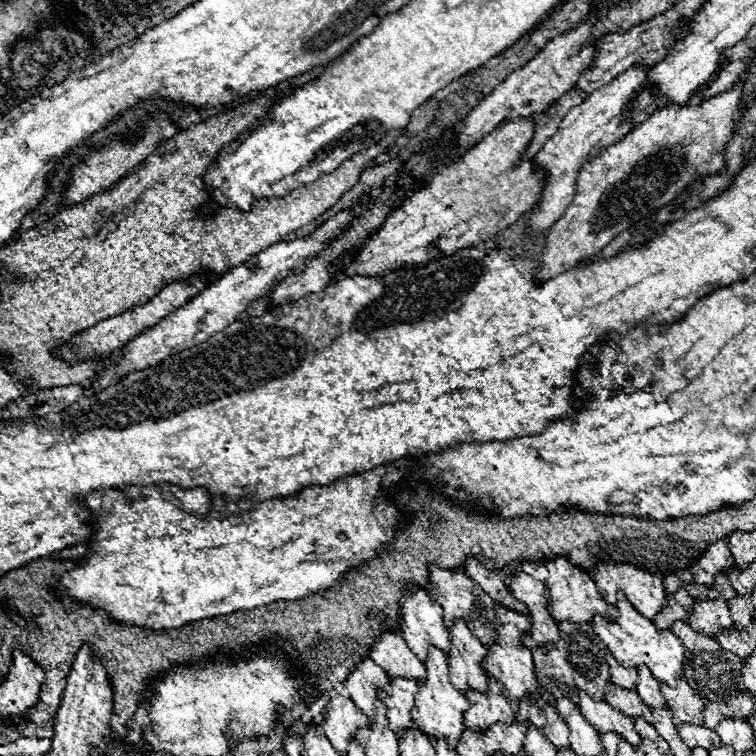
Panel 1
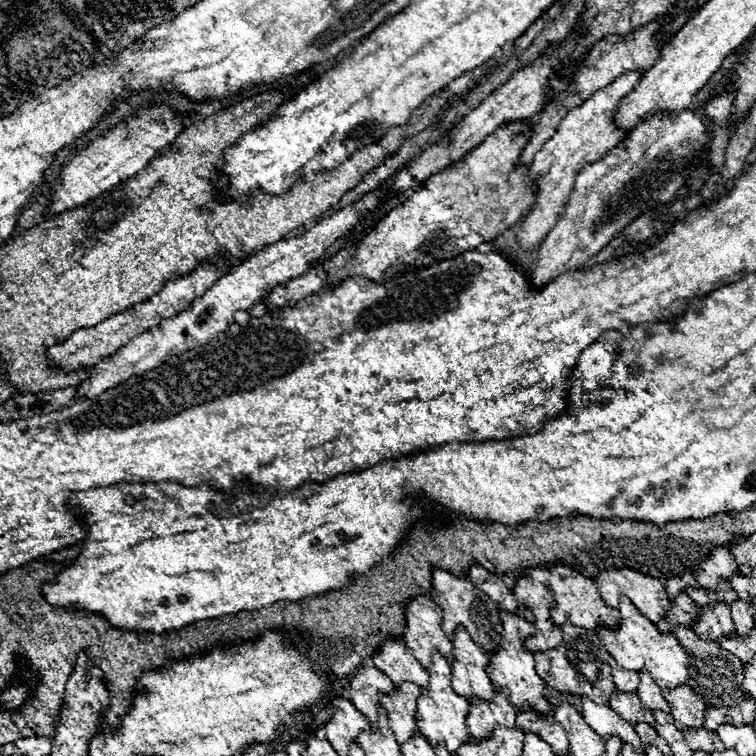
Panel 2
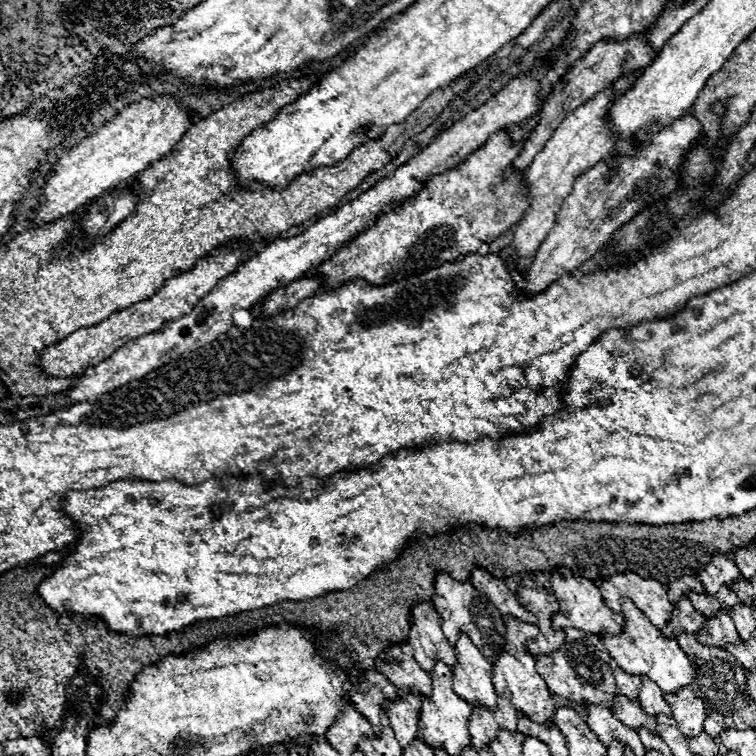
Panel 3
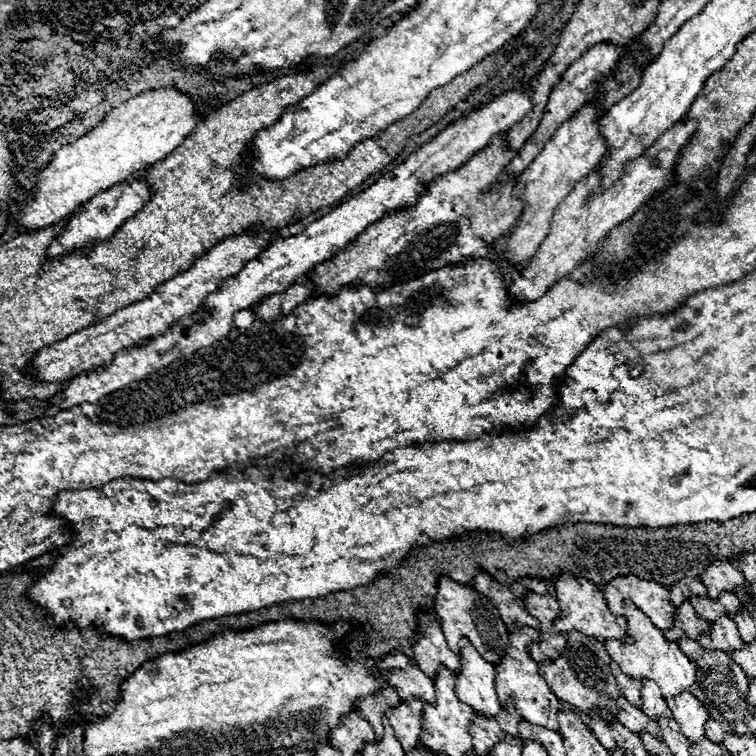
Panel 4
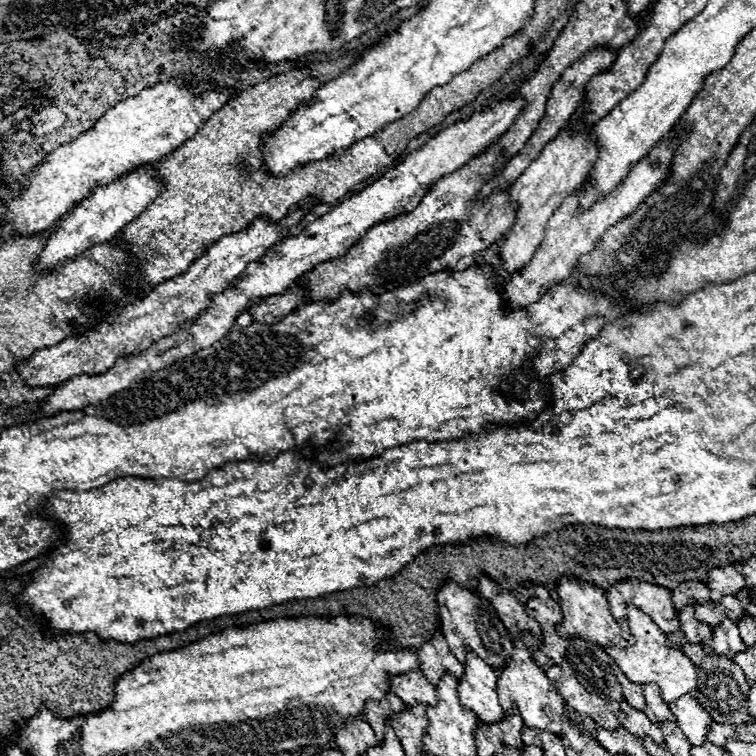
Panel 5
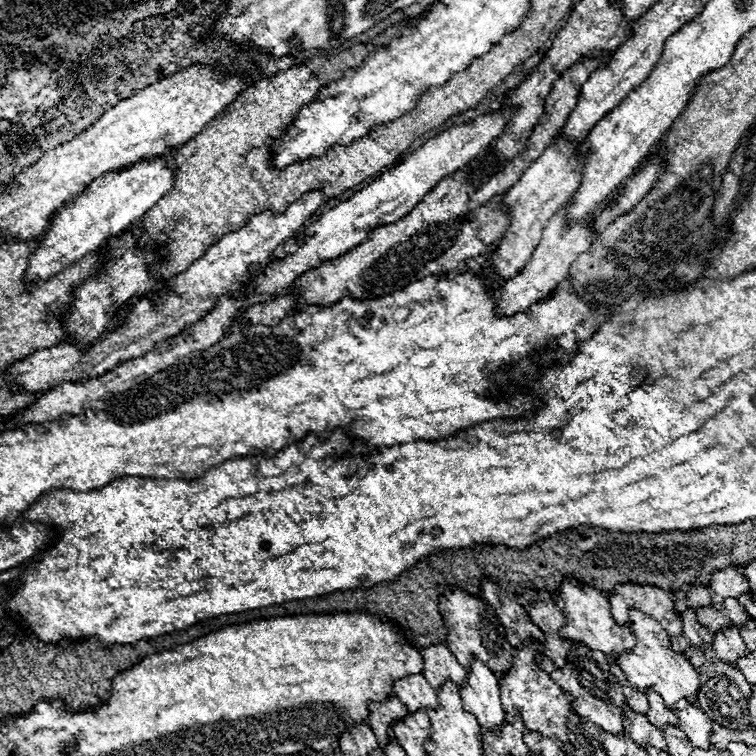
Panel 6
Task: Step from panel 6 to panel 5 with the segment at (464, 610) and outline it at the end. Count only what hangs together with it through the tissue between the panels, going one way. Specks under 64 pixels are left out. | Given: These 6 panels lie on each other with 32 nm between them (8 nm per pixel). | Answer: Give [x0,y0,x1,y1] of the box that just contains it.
[438,582,512,672]

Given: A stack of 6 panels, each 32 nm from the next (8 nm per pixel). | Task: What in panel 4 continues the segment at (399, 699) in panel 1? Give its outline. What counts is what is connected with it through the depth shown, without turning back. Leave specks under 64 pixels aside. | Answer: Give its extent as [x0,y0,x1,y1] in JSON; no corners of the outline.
[388,700,424,752]

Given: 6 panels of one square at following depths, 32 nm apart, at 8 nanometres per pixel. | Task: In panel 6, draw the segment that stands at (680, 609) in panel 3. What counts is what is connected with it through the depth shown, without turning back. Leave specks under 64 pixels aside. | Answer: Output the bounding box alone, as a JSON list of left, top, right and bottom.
[670,610,714,654]

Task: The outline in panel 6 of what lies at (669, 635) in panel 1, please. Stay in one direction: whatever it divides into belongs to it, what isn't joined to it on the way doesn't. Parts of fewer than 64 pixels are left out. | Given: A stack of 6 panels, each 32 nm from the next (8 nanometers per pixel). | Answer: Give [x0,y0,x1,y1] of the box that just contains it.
[618,608,700,710]

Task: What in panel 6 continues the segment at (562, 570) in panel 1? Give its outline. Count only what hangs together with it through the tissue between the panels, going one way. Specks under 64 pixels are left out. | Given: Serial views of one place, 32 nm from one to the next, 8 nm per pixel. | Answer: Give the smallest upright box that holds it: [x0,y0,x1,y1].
[560,580,636,662]

